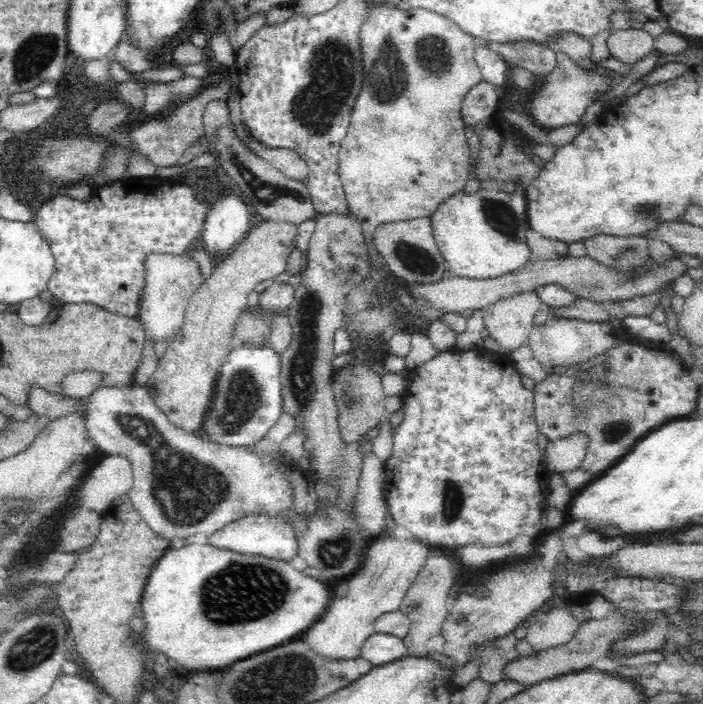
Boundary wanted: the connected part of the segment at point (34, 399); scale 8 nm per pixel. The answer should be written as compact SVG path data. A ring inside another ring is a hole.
M37 384L28 390L28 406L35 414L43 414L50 421L62 418L78 408L78 401L61 395L50 394Z

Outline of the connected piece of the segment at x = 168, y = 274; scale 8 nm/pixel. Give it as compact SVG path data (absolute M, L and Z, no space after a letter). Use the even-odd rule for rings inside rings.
M154 254L144 260L144 290L137 320L143 326L148 341L174 341L184 326L185 312L192 294L201 284L198 263L187 254Z

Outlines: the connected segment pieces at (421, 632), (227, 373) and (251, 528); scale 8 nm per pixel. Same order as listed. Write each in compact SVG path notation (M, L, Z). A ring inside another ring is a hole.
M432 548L426 564L414 580L412 587L404 595L403 604L399 609L410 620L411 626L408 634L403 638L403 642L406 645L407 654L412 657L427 656L429 651L427 644L430 638L440 634L440 628L444 625L448 613L446 608L450 602L448 593L454 585L454 576L452 575L451 558L446 555L446 551Z
M264 342L262 345L240 344L234 346L220 366L220 372L218 372L218 378L213 388L214 396L212 396L208 412L204 414L204 422L202 422L199 434L219 445L254 446L255 442L266 436L283 412L280 374L280 354L269 342Z
M244 515L243 518L228 523L224 528L210 535L208 547L216 551L230 551L234 555L288 561L297 556L298 540L290 519L287 517L265 518L265 516Z

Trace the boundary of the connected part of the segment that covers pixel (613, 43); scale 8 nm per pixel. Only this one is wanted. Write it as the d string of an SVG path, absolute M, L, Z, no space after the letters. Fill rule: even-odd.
M643 29L612 31L606 46L612 59L633 65L646 58L652 50L654 39Z

